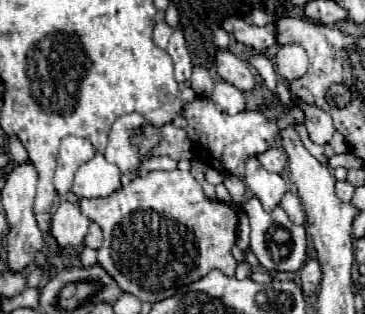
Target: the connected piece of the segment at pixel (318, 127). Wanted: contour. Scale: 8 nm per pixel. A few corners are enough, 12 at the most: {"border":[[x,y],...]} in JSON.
{"border":[[294,99],[304,113],[310,139],[318,145],[330,143],[334,135],[330,113],[316,105]]}

